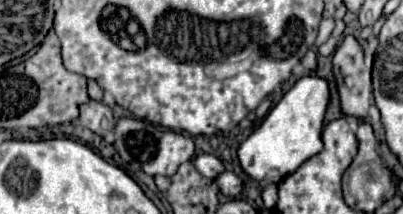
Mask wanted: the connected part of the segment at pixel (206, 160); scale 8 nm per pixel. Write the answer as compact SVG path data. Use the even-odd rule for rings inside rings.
M200 154L200 156L196 156L196 158L192 158L192 164L194 164L194 168L202 174L202 176L206 176L206 178L216 178L222 170L224 170L224 166L222 166L222 162L216 158L216 156L212 156L212 154Z

